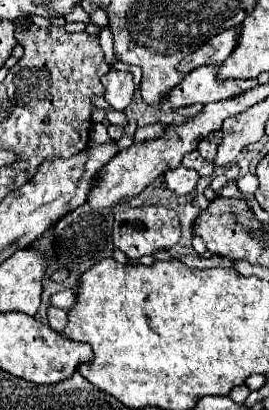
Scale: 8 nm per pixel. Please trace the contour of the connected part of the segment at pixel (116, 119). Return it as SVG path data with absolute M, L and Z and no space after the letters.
M106 107L106 119L108 119L112 125L120 125L120 127L126 127L126 125L128 125L126 113L124 113L124 111L116 111L116 109L112 109L112 107Z

